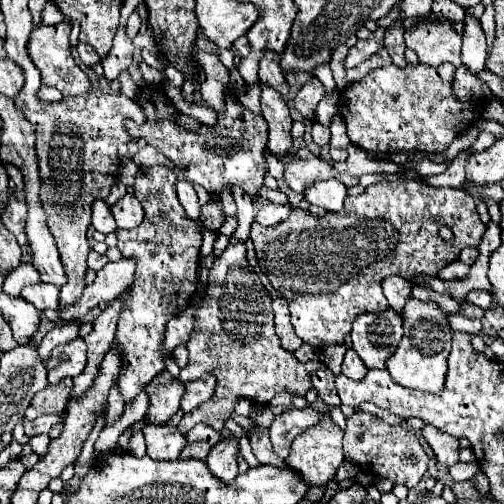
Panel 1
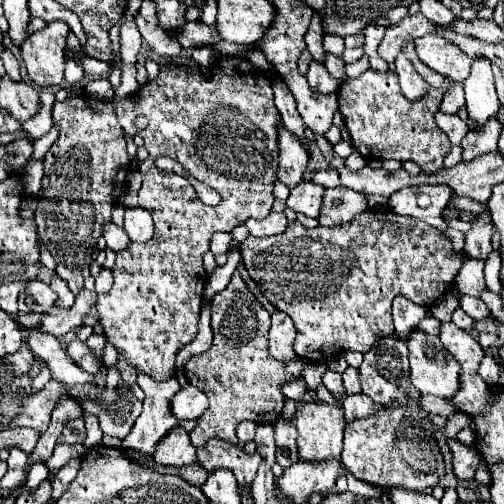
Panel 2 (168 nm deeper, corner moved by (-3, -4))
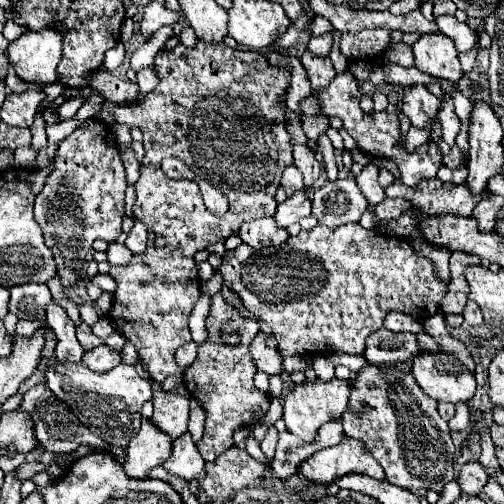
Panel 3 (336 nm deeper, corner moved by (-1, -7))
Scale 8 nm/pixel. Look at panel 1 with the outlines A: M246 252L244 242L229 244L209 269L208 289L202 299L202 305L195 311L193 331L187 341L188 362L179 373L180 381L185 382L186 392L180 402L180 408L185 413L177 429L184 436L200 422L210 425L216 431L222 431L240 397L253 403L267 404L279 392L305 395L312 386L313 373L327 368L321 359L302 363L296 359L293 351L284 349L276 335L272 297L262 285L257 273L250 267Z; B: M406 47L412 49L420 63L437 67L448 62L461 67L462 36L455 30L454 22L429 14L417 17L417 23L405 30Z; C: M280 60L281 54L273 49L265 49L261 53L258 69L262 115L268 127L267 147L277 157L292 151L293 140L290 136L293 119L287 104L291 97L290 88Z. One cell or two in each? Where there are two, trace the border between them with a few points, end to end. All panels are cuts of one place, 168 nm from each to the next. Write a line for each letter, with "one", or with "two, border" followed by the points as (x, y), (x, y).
A: two, border (185, 382), (195, 380), (206, 372), (210, 372), (216, 379), (211, 396), (185, 413)
B: one
C: two, border (259, 82), (261, 81), (271, 86), (286, 102)

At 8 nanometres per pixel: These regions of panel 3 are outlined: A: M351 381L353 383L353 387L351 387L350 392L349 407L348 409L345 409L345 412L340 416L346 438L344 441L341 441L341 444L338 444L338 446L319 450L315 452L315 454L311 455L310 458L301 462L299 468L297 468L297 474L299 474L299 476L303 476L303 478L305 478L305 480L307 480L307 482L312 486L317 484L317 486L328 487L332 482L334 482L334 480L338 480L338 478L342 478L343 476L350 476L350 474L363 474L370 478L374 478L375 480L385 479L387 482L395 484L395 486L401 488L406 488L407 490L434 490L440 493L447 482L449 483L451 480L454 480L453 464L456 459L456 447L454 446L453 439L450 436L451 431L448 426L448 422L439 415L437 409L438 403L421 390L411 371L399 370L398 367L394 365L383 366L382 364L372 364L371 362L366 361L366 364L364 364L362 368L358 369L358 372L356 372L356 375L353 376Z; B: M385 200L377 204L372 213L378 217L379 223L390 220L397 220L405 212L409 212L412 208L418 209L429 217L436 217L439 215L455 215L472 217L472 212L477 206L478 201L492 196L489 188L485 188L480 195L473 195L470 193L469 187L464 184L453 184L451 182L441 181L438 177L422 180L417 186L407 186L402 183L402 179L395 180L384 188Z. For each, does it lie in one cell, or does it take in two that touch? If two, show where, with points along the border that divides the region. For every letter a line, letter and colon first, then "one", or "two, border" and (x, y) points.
A: two, border (346, 437), (355, 439), (380, 465), (384, 478)
B: two, border (386, 197), (404, 198), (413, 207)

